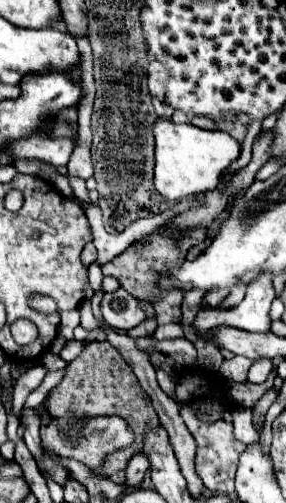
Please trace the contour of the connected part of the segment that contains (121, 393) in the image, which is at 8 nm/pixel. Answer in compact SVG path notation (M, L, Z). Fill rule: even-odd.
M89 342L83 348L83 352L73 362L67 364L63 380L47 396L47 408L49 408L47 412L53 418L65 418L73 422L73 426L77 422L85 422L89 418L99 418L99 416L121 416L129 424L129 428L135 434L133 444L115 450L103 458L101 466L95 470L95 474L101 478L109 478L111 474L125 470L131 456L143 450L145 432L161 426L159 416L153 410L153 404L149 402L147 394L141 390L131 366L109 342Z

